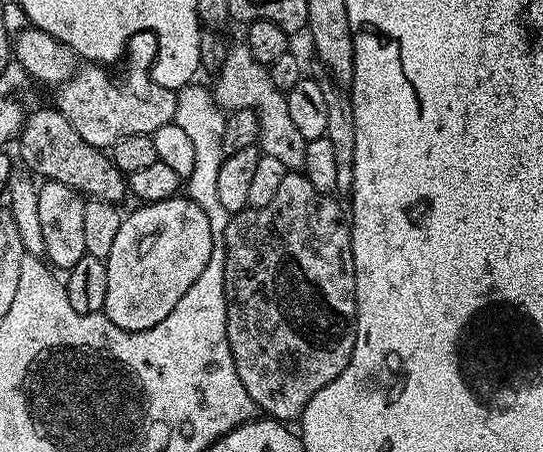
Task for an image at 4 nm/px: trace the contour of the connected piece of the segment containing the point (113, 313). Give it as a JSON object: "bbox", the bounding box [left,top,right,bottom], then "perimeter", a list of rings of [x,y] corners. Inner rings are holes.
{"bbox":[104,194,213,332],"perimeter":[[[185,194],[173,196],[164,202],[142,204],[135,212],[127,211],[112,242],[112,250],[105,258],[108,294],[104,298],[104,315],[125,332],[148,330],[164,322],[164,318],[168,318],[168,314],[176,310],[176,302],[180,302],[180,298],[188,294],[192,282],[200,278],[204,266],[208,266],[213,245],[208,214],[204,214],[204,210]]]}

